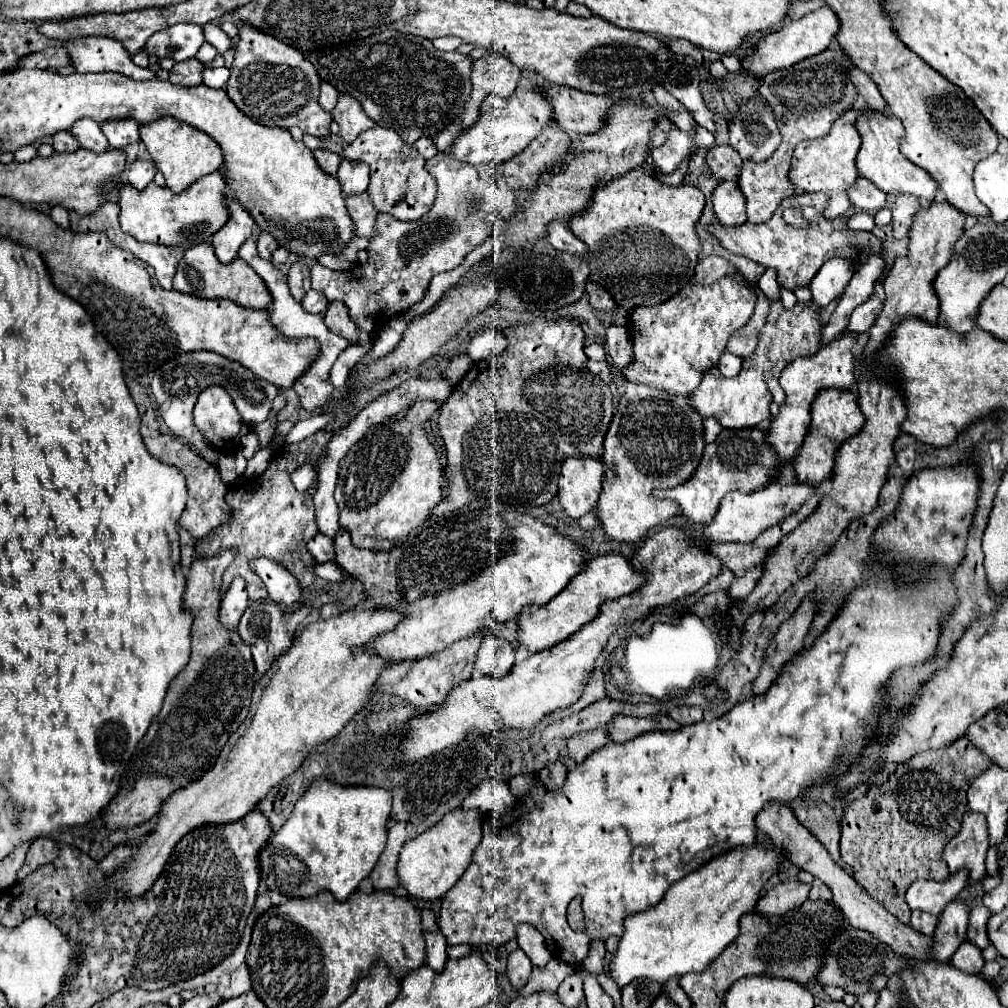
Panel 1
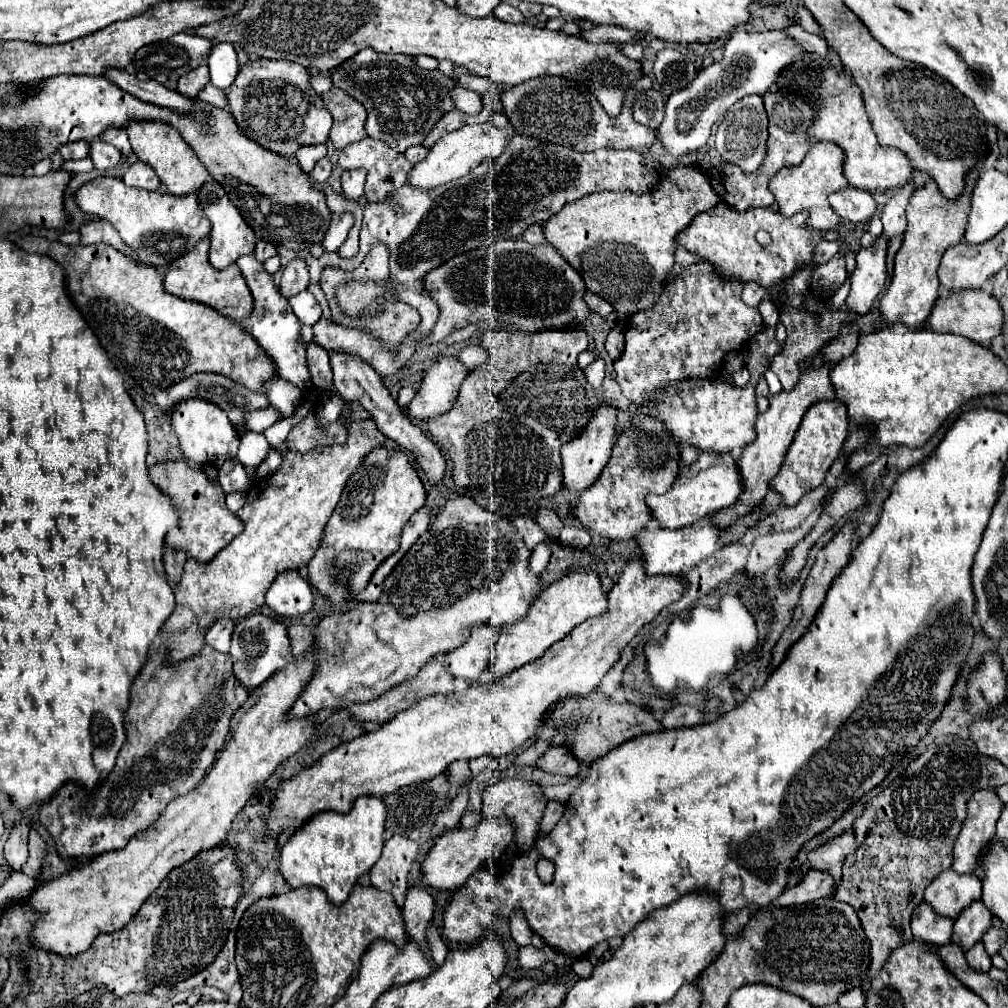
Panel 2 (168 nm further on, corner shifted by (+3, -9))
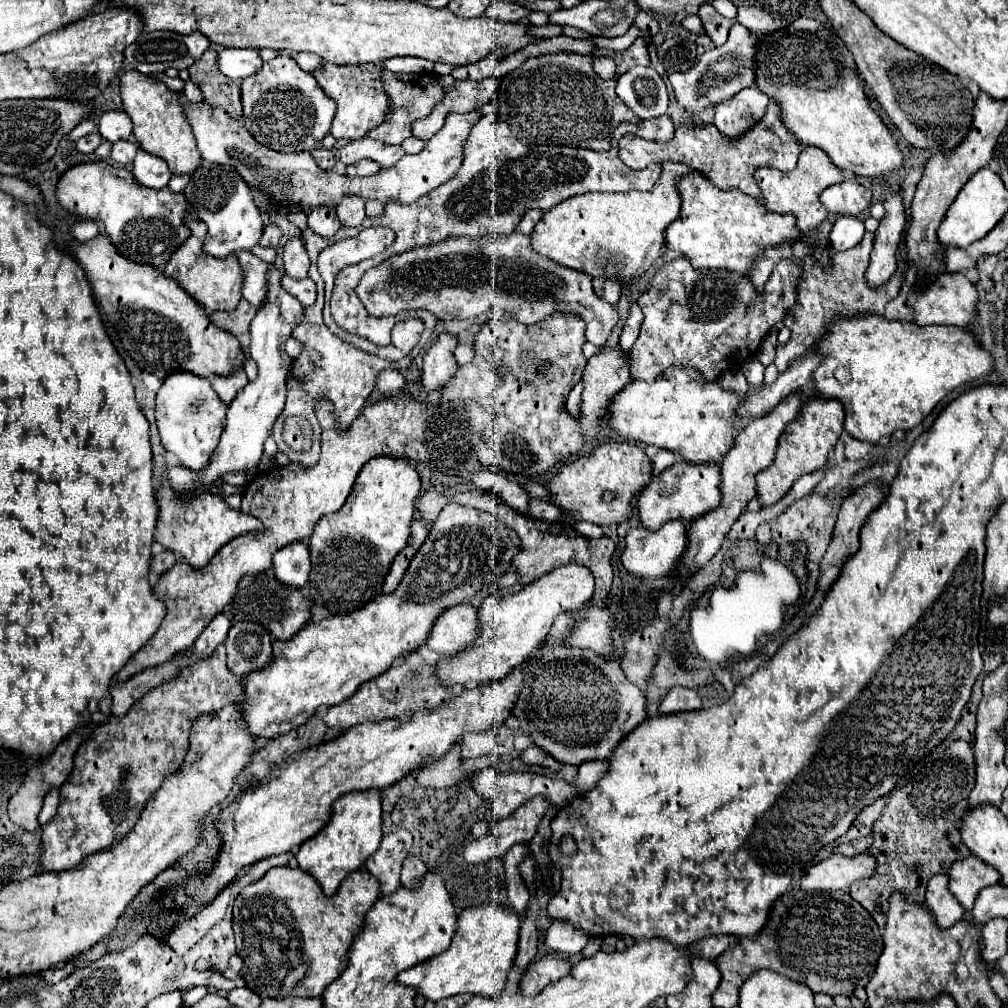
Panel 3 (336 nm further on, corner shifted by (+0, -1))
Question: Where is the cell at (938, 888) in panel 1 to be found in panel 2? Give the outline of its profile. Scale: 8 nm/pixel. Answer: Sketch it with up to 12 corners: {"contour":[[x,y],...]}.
{"contour":[[944,870],[926,888],[936,912],[956,918],[980,900],[976,874]]}

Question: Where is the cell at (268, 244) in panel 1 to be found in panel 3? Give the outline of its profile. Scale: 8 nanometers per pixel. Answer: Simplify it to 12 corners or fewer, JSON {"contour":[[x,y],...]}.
{"contour":[[265,226],[259,244],[277,248],[281,230],[277,226]]}

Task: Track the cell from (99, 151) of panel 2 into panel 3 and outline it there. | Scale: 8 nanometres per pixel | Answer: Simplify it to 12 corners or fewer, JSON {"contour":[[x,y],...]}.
{"contour":[[113,142],[111,160],[133,162],[139,146],[133,142]]}

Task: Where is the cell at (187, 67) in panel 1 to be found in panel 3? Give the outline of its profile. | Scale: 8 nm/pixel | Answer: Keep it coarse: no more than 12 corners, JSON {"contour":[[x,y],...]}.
{"contour":[[207,50],[191,82],[203,98],[241,120],[237,82],[217,70],[217,52]]}

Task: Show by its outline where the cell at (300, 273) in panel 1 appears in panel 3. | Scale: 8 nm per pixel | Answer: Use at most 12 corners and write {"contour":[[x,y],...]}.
{"contour":[[301,238],[285,244],[287,276],[307,278],[309,254]]}

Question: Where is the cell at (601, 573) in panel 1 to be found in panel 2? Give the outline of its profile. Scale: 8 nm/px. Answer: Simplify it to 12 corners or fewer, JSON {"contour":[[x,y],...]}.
{"contour":[[596,572],[546,586],[498,630],[494,680],[606,610]]}

